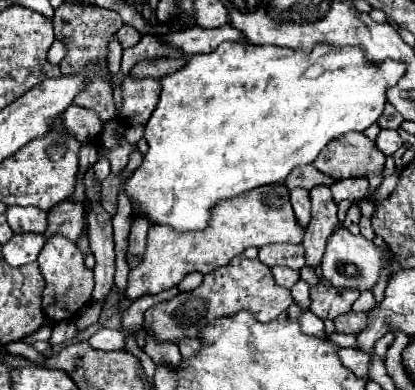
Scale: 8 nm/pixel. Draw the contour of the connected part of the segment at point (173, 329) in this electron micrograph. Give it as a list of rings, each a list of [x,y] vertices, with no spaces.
[[[237,255],[229,265],[223,265],[213,273],[205,275],[203,283],[197,289],[179,293],[173,299],[151,307],[145,313],[143,327],[151,329],[159,341],[177,343],[179,337],[197,337],[207,323],[219,317],[233,315],[239,309],[249,309],[261,323],[267,323],[279,317],[291,303],[291,291],[281,285],[277,287],[271,267],[263,265],[259,259],[247,259],[245,255]]]

